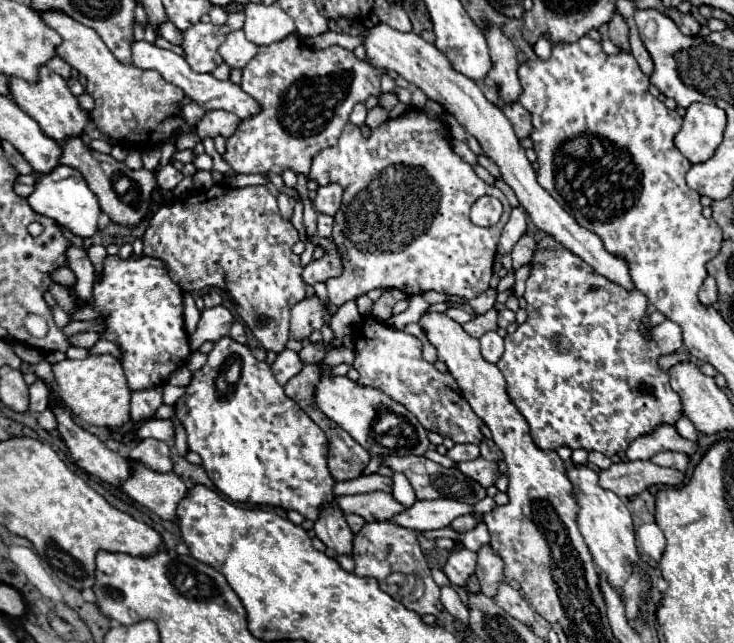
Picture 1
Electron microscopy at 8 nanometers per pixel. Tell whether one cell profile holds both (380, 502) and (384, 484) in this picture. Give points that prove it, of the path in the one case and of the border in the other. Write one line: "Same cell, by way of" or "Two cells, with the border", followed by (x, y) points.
Two cells, with the border (336, 499), (339, 499), (341, 498), (341, 496), (346, 495), (366, 494), (380, 491), (386, 492), (387, 494), (392, 494)

